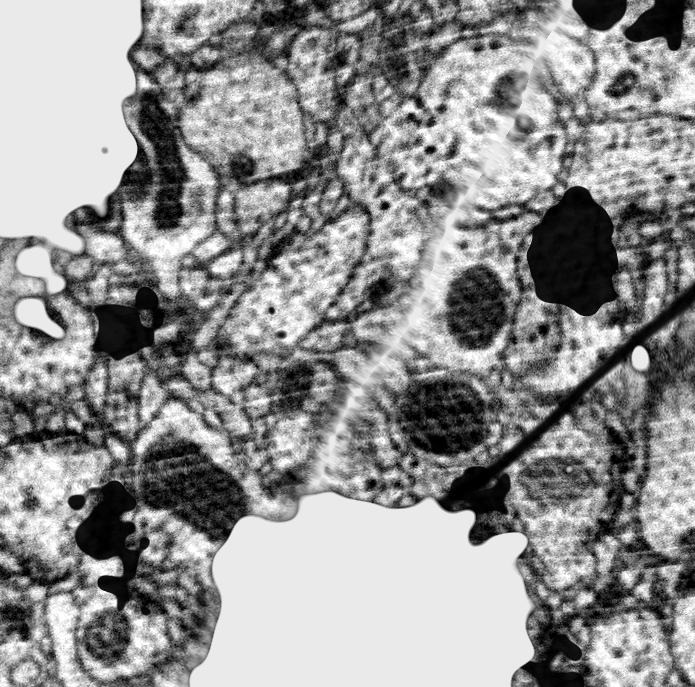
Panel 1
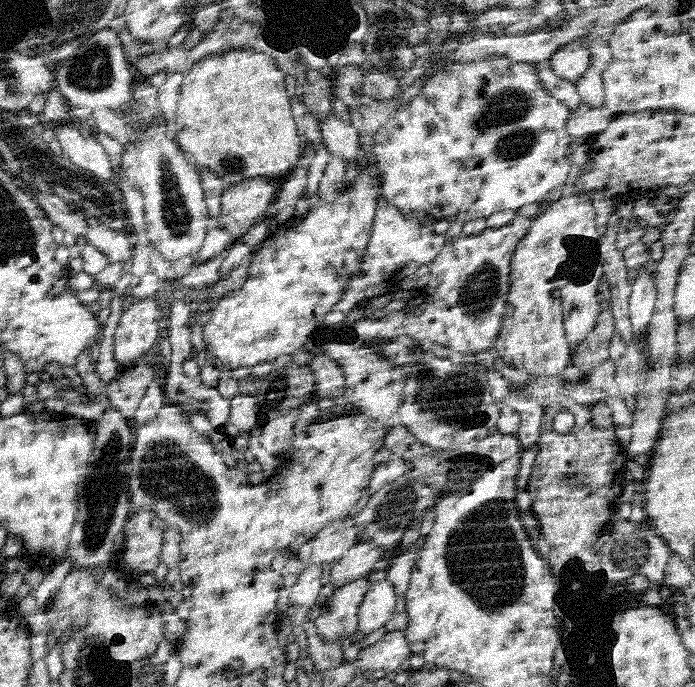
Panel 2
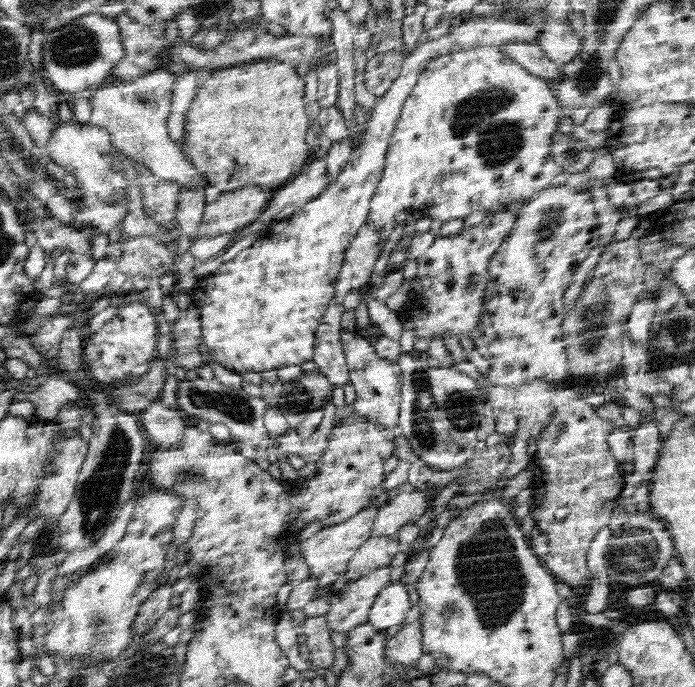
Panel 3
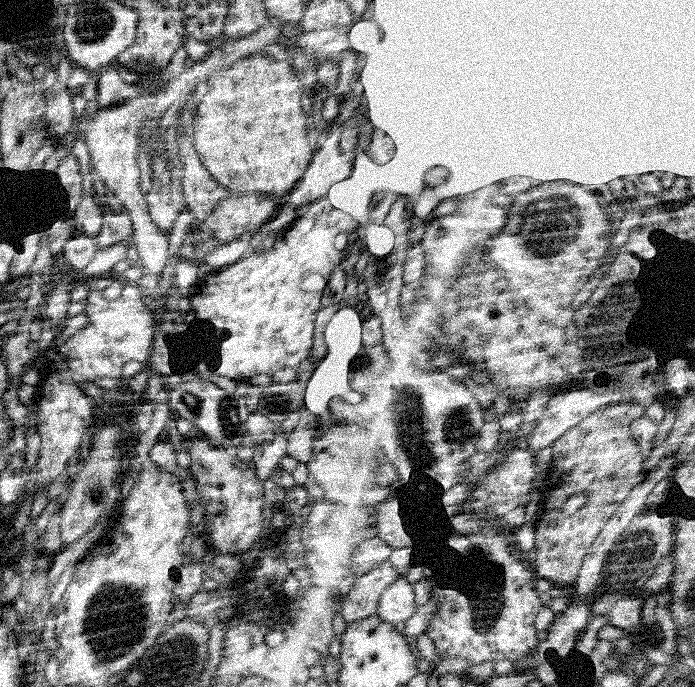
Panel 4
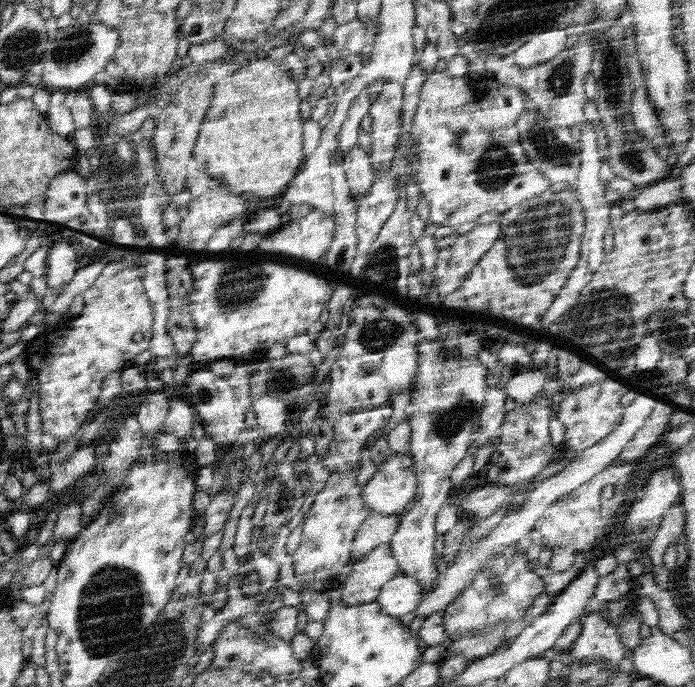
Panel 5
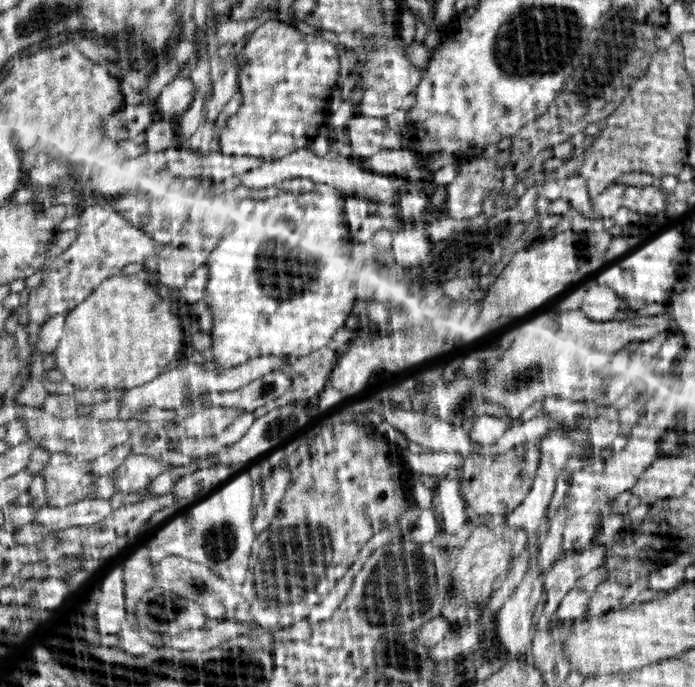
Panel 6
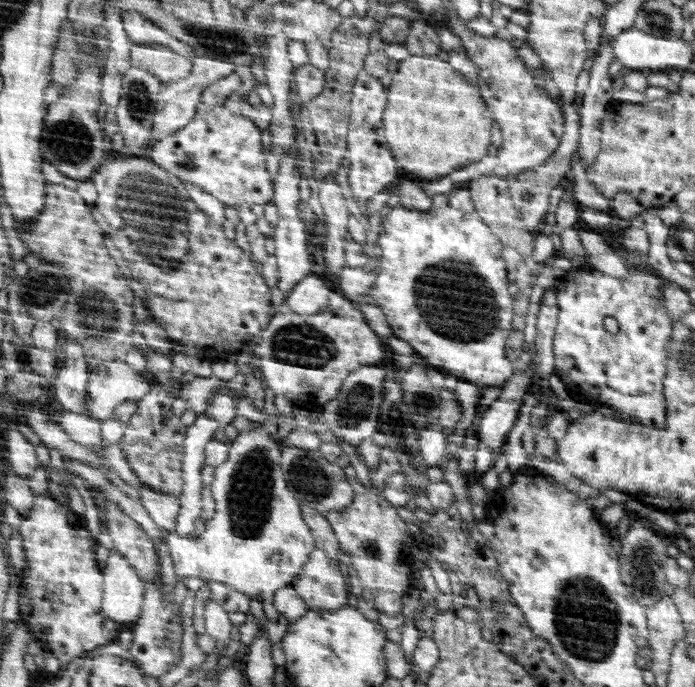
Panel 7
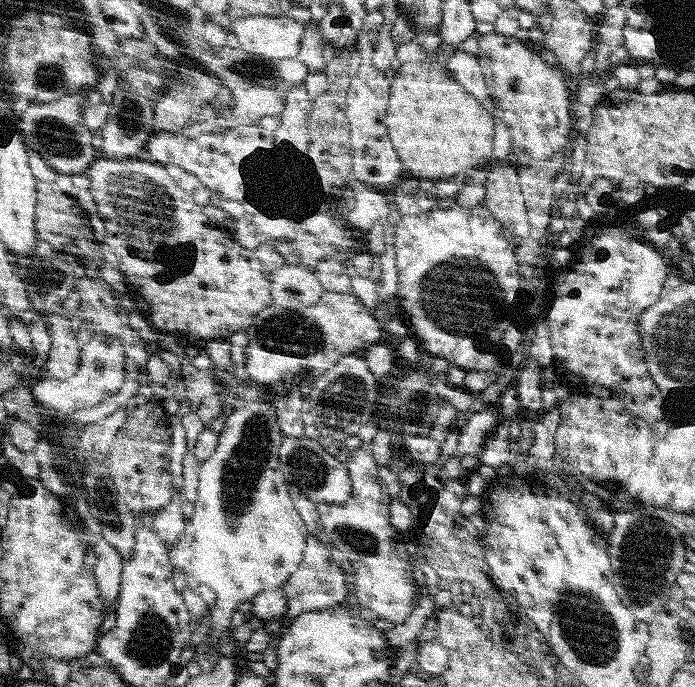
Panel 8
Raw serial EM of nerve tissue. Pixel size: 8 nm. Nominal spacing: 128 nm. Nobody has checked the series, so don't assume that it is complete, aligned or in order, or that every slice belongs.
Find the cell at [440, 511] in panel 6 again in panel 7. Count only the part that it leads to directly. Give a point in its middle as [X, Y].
[114, 383]

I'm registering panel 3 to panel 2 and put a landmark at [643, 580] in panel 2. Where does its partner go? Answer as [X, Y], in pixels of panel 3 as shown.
[648, 583]

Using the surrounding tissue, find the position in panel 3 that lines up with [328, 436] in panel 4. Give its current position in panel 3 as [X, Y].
[346, 435]

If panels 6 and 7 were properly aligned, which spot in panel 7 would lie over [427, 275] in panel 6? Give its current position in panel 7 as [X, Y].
[402, 441]

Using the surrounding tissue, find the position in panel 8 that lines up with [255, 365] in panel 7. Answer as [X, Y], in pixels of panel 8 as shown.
[246, 354]

